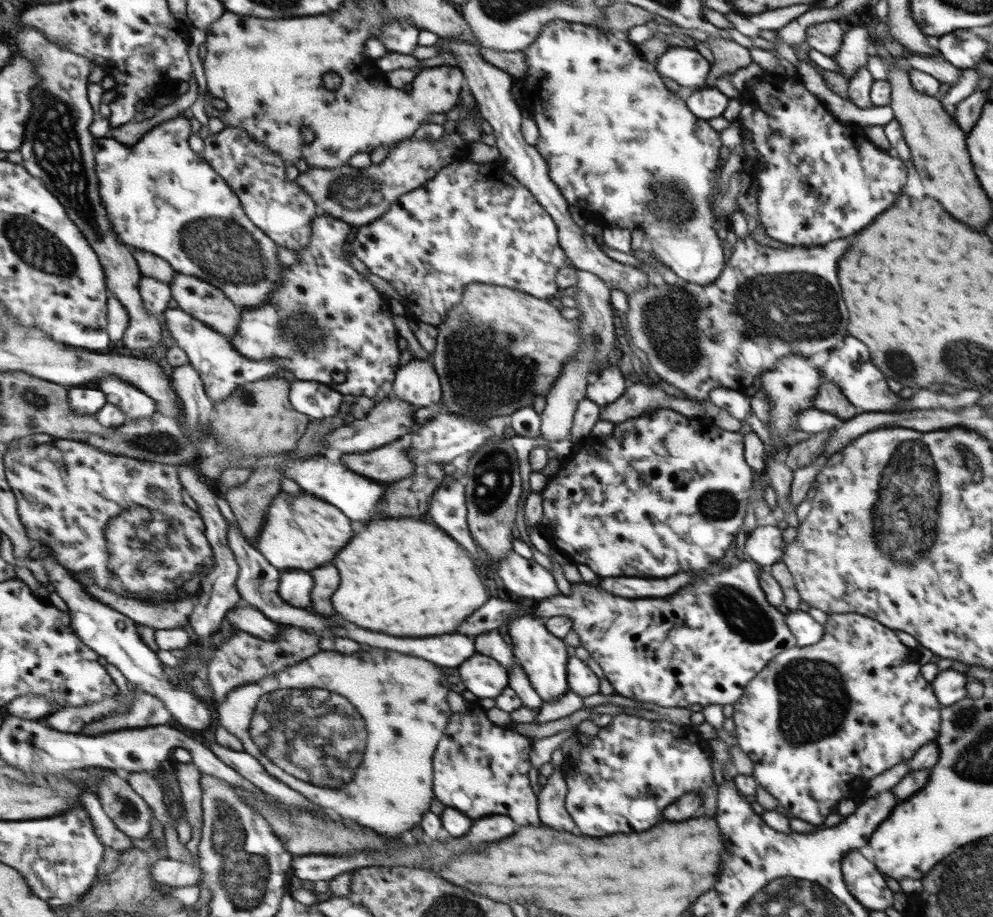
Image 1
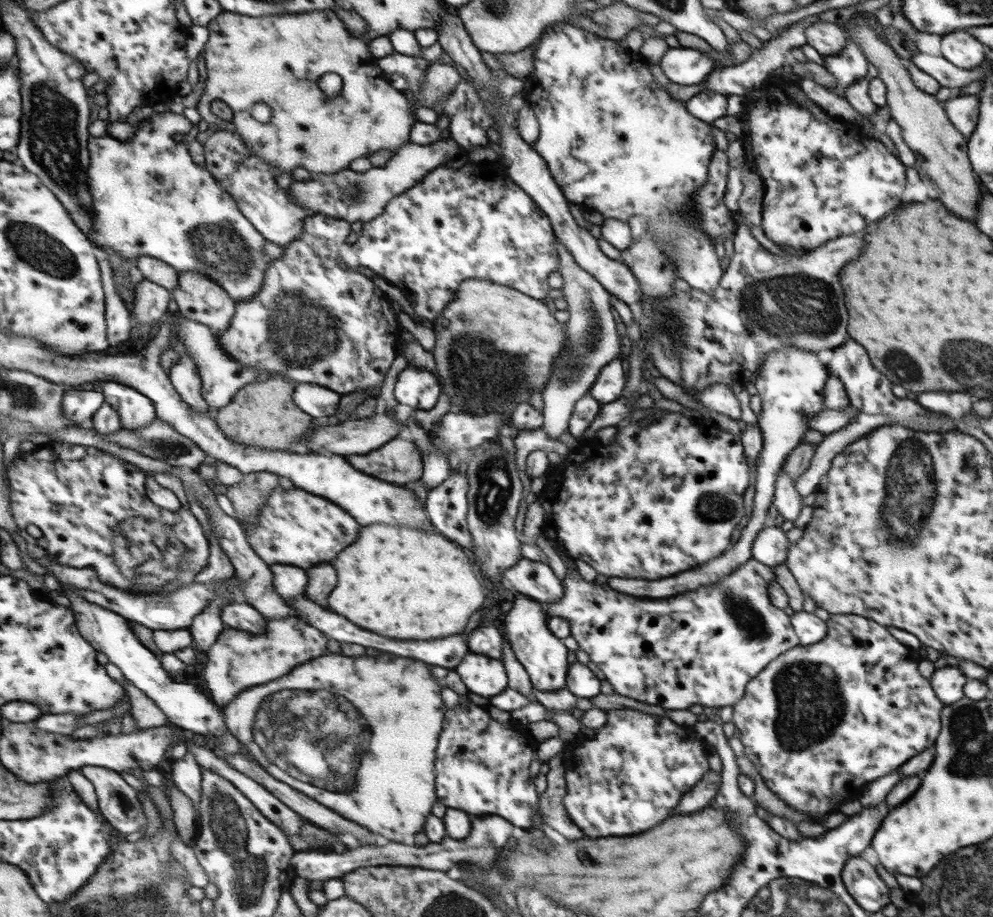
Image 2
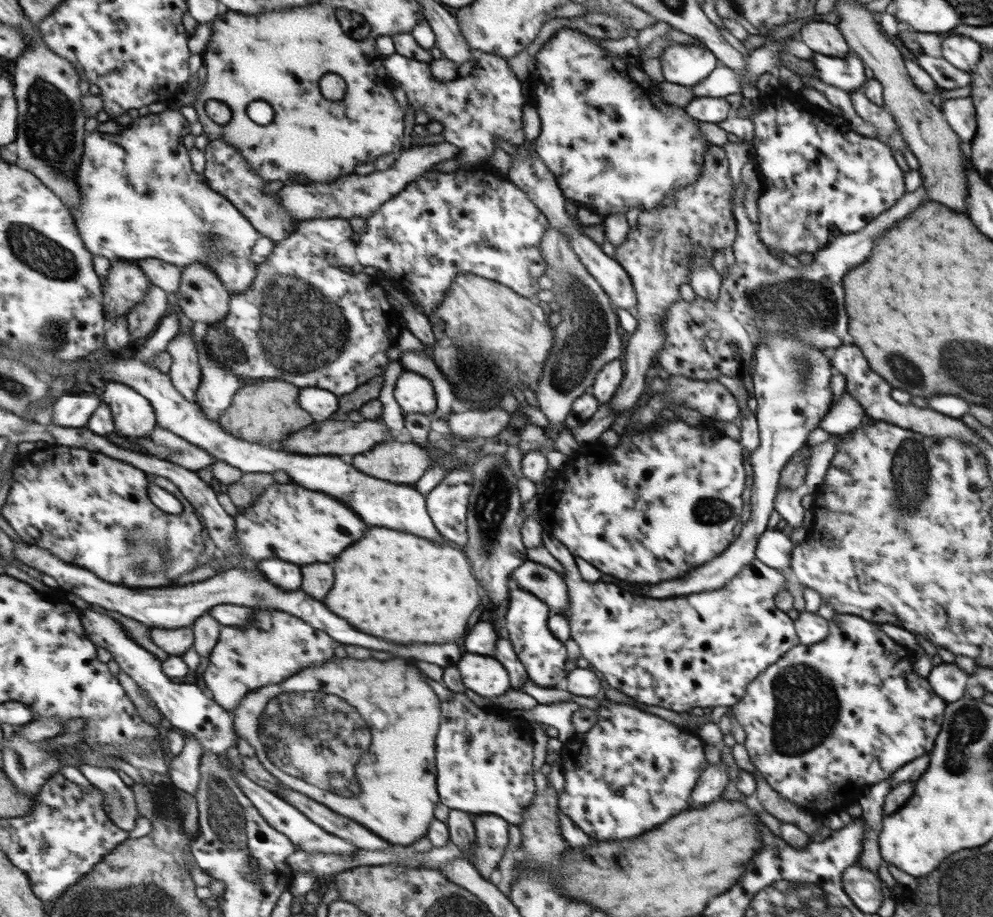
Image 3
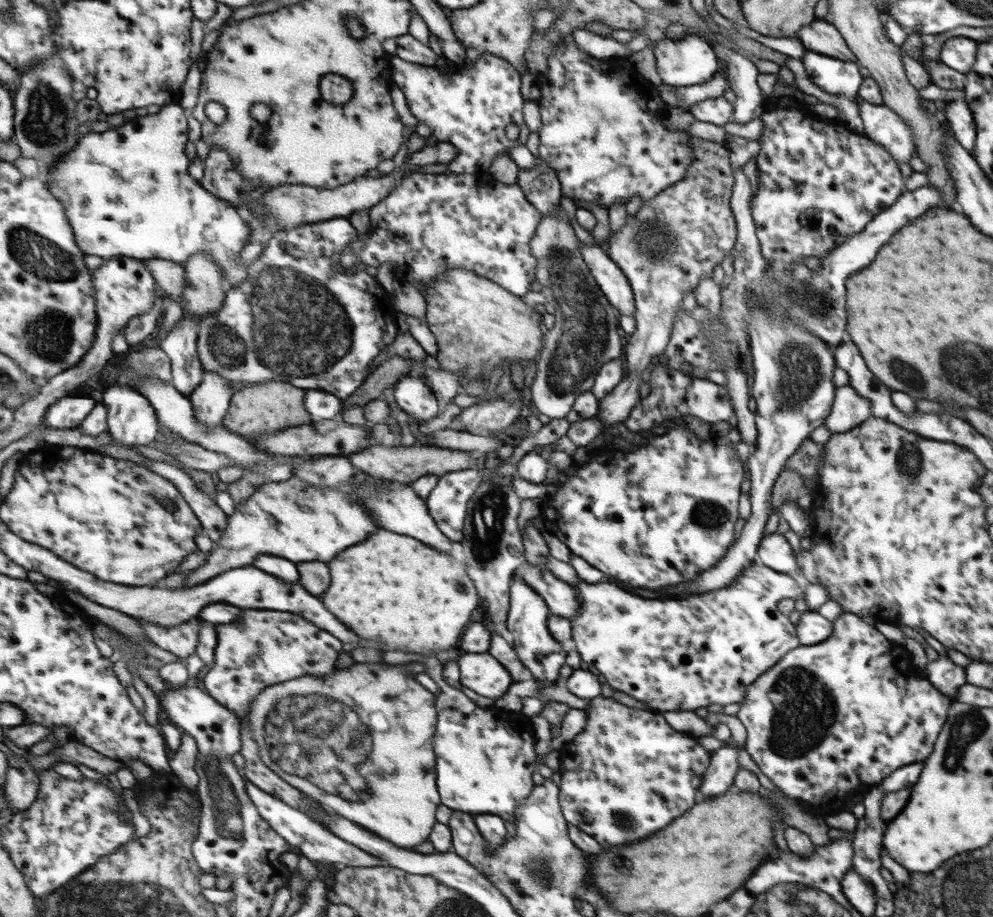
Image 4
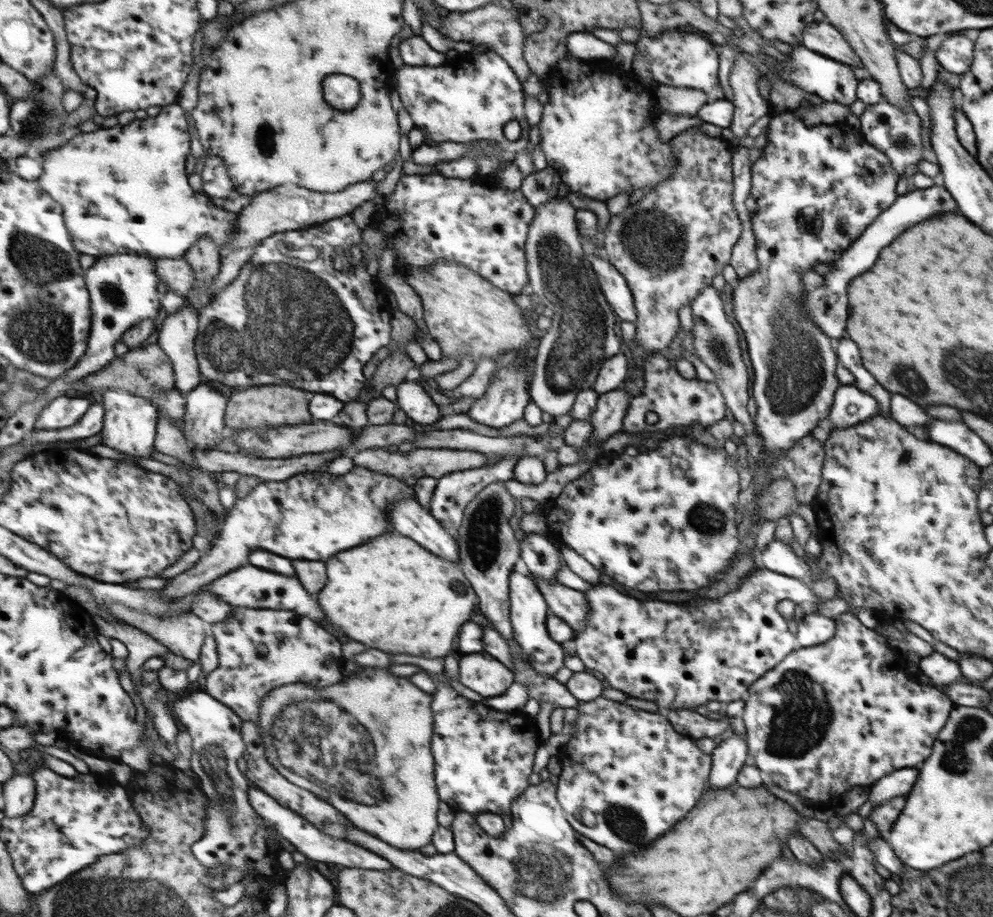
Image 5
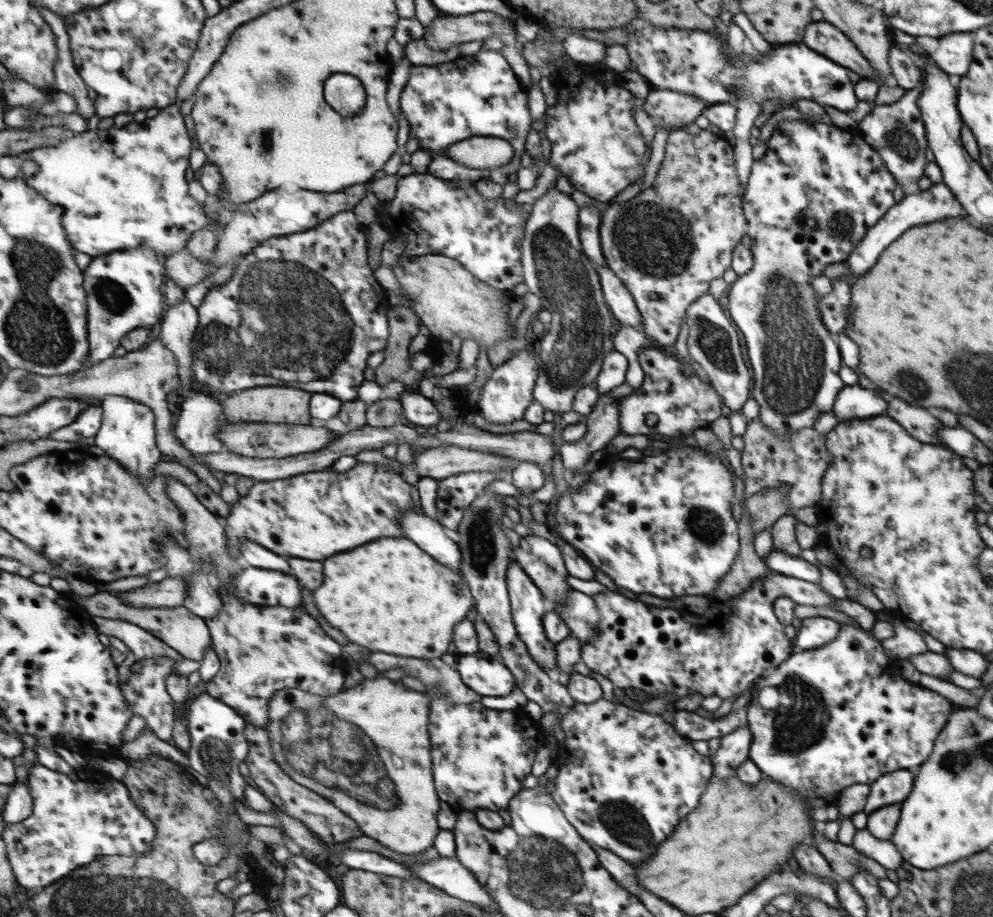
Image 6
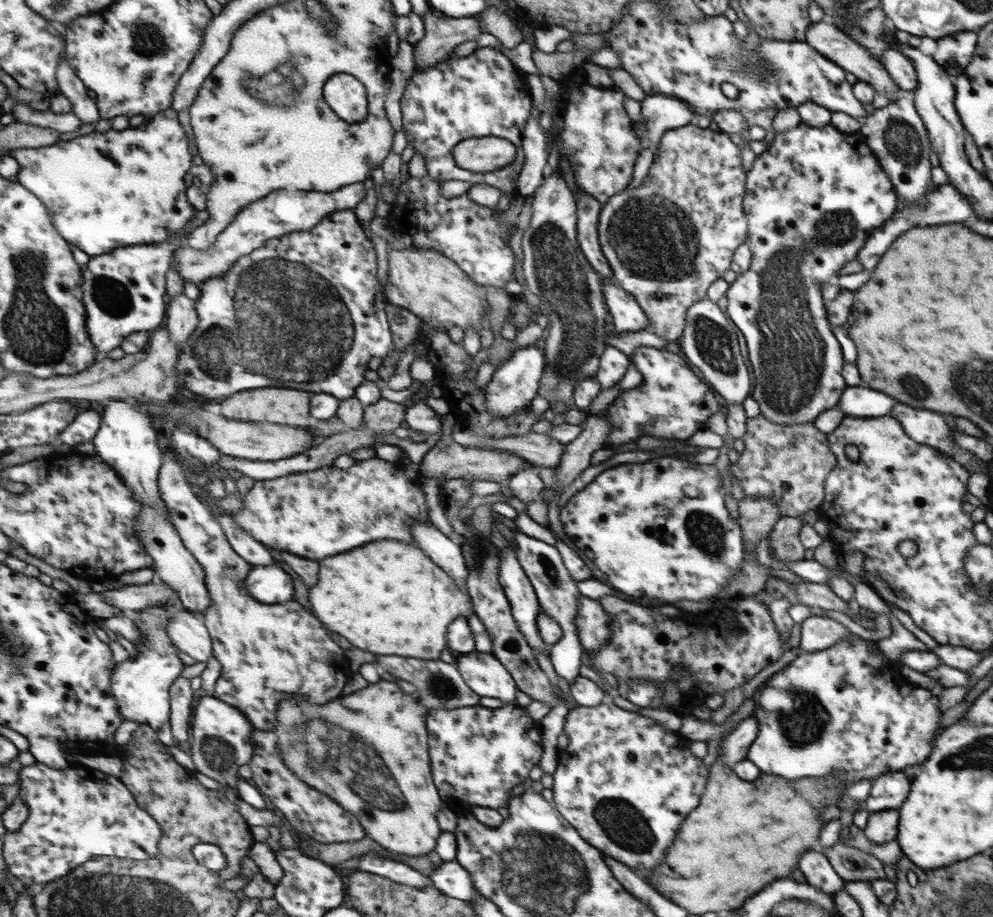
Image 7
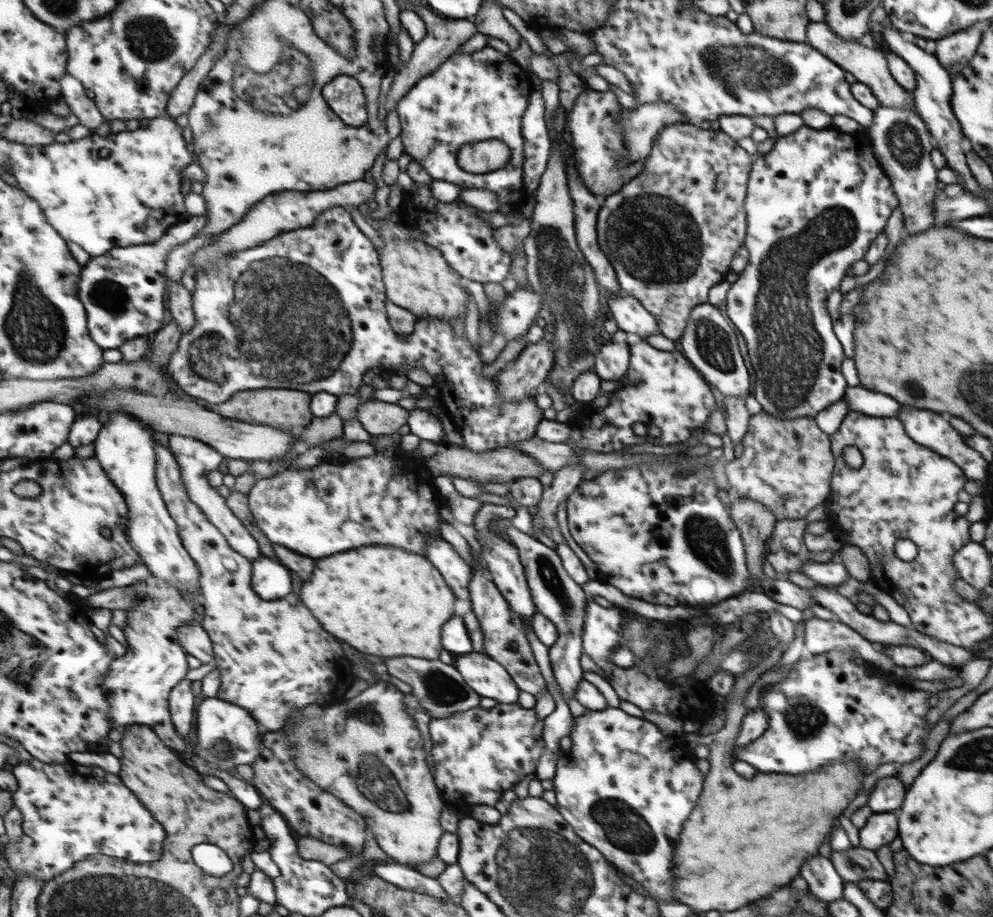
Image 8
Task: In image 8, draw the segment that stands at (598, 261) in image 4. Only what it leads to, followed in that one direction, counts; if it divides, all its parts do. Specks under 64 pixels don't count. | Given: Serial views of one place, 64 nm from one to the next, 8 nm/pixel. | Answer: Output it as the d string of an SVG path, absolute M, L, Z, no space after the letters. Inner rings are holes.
M624 293L607 297L607 310L616 322L619 332L632 333L637 337L658 334L656 318L645 310L639 301Z

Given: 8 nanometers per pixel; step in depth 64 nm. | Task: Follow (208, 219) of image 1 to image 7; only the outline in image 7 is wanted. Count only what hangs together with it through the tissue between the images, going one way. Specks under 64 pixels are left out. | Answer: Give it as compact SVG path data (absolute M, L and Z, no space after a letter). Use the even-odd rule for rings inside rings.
M170 107L156 114L138 127L129 126L122 131L109 129L104 133L93 130L53 146L16 148L8 156L19 164L17 180L51 208L61 236L91 258L110 253L116 248L168 243L177 237L189 238L191 234L188 226L199 211L188 199L185 184L185 176L193 166L193 152L175 108Z

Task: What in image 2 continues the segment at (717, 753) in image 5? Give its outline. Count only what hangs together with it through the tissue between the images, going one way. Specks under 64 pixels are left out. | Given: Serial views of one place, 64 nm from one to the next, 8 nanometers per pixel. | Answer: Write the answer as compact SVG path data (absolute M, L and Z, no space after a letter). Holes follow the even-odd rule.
M709 769L709 772L703 776L703 779L695 787L685 792L680 802L676 804L675 812L672 812L672 815L685 816L685 814L693 814L711 805L720 784L720 773Z

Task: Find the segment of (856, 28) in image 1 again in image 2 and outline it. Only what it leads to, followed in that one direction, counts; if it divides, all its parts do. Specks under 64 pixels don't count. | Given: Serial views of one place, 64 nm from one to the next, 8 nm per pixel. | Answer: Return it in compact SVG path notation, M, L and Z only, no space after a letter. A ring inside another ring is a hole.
M850 38L839 54L823 56L822 67L836 80L838 86L847 87L866 76L867 59L860 45Z

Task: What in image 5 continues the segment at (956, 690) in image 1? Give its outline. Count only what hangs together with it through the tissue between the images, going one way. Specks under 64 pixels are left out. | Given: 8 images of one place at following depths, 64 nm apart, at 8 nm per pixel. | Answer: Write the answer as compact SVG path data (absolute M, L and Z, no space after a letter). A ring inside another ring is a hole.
M933 651L929 656L921 657L917 665L922 676L927 676L934 682L933 686L941 687L959 682L963 675L956 661L947 659L944 655Z

